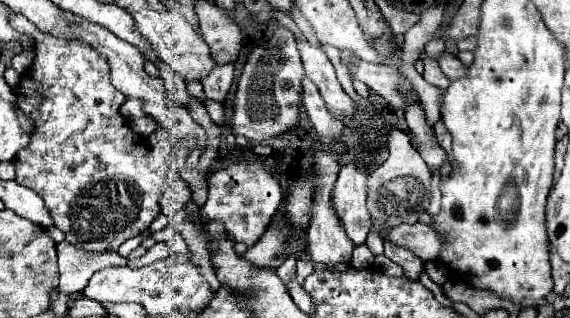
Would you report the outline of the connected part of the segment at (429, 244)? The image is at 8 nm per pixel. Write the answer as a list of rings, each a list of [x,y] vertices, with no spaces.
[[[422,223],[388,227],[388,231],[382,233],[382,237],[388,237],[398,245],[406,245],[422,261],[438,261],[440,249],[444,245],[442,235],[432,225],[422,225]]]

